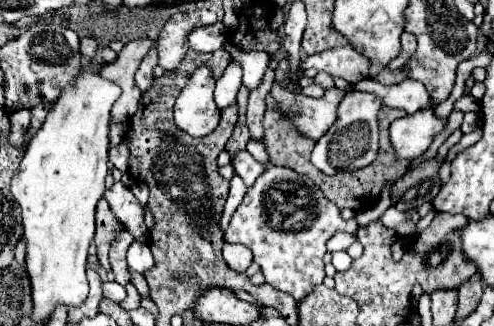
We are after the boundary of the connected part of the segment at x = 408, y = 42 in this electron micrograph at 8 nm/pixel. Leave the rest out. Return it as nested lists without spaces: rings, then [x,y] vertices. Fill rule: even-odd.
[[[403,33],[401,35],[401,53],[391,61],[391,67],[395,65],[395,67],[401,67],[401,65],[405,65],[409,59],[411,59],[411,55],[415,53],[415,37],[411,35],[411,33]]]

